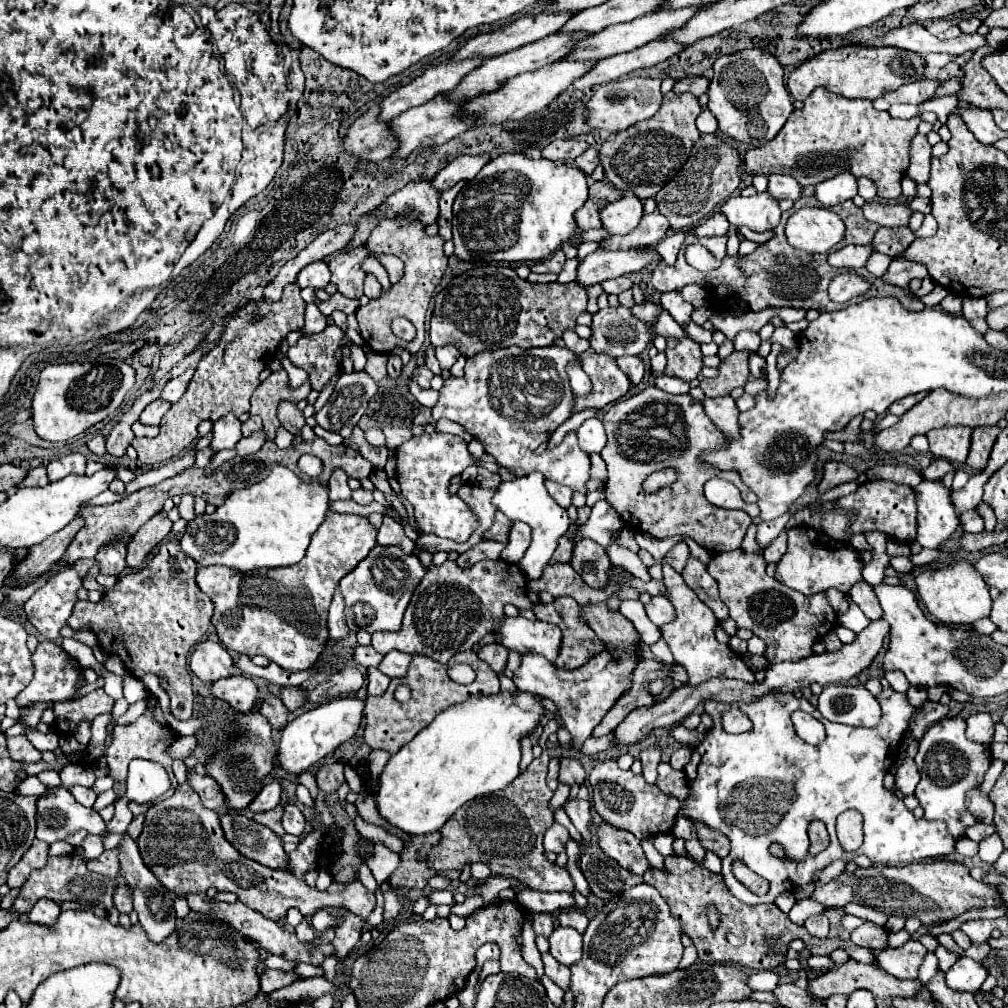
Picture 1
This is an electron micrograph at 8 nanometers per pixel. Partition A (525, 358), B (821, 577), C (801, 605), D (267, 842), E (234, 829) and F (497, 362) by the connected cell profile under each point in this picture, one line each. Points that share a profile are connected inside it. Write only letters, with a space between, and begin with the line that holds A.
A F
B
C
D E

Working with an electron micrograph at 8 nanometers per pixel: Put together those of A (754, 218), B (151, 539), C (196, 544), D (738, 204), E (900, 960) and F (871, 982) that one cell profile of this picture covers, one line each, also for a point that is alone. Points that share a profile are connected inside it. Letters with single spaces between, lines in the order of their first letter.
A D
B
C
E
F

